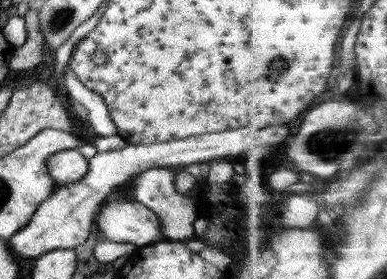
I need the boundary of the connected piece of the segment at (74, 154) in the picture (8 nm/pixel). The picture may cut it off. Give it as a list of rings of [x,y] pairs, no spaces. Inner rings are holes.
[[[78,148],[60,150],[48,156],[46,167],[53,182],[59,185],[74,183],[86,176],[88,161]]]

